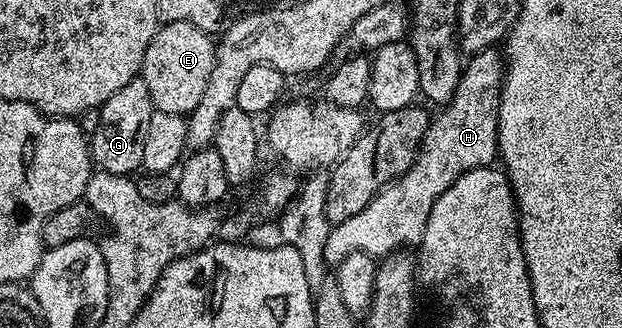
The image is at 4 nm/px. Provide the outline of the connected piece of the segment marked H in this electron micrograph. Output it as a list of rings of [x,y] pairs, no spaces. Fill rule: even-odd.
[[[498,49],[482,50],[480,54],[472,54],[466,59],[463,75],[453,94],[453,100],[442,107],[431,120],[431,126],[425,132],[423,143],[419,145],[419,155],[415,163],[397,179],[397,184],[388,184],[375,195],[357,216],[349,216],[349,220],[334,223],[328,232],[325,242],[324,260],[327,264],[338,264],[353,252],[360,250],[379,260],[384,256],[414,247],[423,239],[425,224],[429,220],[429,212],[433,212],[433,204],[437,204],[437,196],[453,184],[465,172],[473,168],[487,168],[496,161],[499,152],[499,101],[503,91],[505,62]]]

